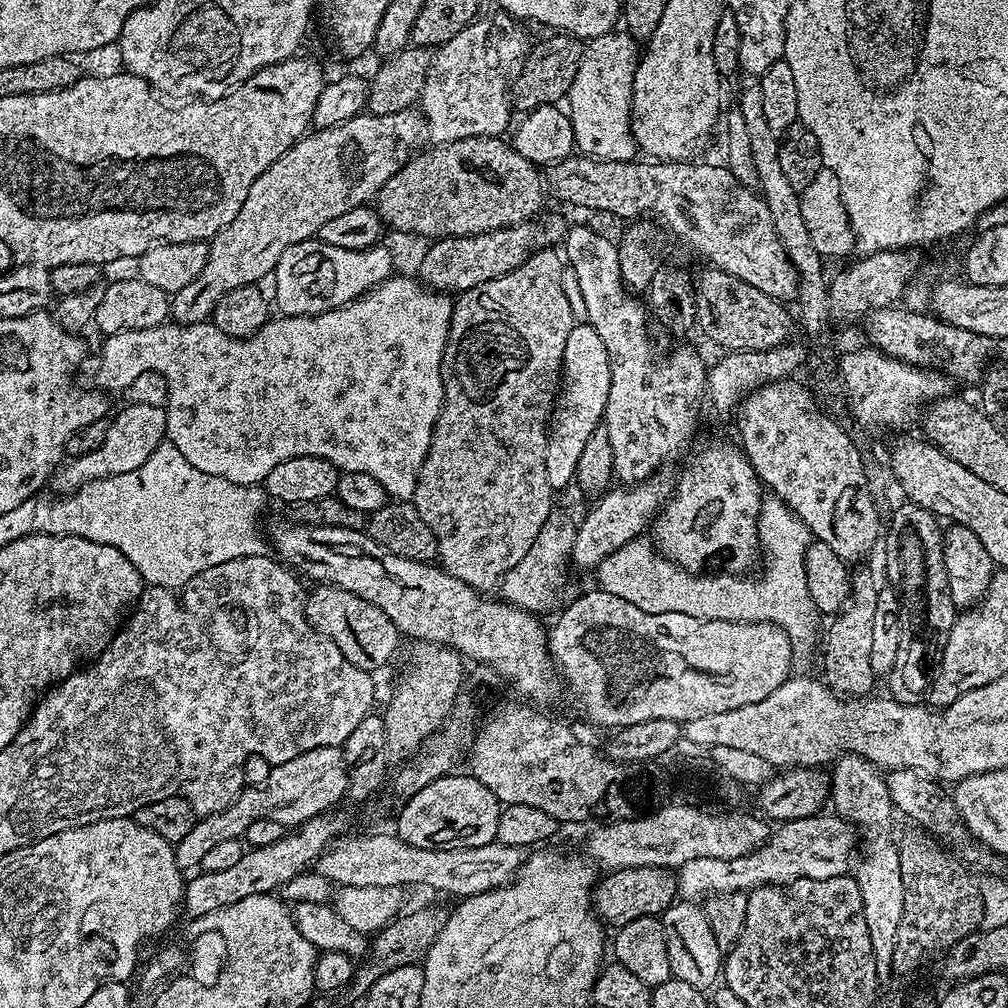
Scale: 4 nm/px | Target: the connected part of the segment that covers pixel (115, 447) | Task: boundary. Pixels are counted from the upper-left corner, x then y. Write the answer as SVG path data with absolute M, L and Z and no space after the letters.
M125 403L123 407L124 409L116 417L113 415L108 420L106 439L103 440L102 446L98 446L98 450L94 450L90 454L71 457L51 473L50 486L52 484L53 490L56 491L53 493L67 493L90 480L130 474L130 470L138 470L138 466L142 466L142 462L146 462L146 458L150 458L150 454L154 454L157 446L165 443L168 431L163 408L130 403Z

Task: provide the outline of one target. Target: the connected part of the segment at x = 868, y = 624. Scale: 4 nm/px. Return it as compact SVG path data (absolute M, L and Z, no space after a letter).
M853 571L850 576L850 599L840 609L836 620L828 628L828 637L823 637L824 676L823 683L833 692L845 698L864 698L869 695L874 681L870 666L870 645L874 627L874 606L878 602L878 583L868 572Z

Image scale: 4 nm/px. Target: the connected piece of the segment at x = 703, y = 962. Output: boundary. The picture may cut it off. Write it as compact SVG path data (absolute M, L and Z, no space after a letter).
M680 898L659 919L666 934L666 954L670 954L673 977L682 982L690 982L690 986L701 990L715 989L722 976L722 953L714 939L714 930L710 930L710 918L706 918L703 907L699 903Z

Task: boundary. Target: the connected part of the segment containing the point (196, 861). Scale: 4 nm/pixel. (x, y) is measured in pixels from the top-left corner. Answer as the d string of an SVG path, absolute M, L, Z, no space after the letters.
M319 748L306 750L290 762L275 765L269 780L260 787L245 787L233 804L221 812L197 819L196 825L175 844L176 862L181 870L199 869L202 858L212 847L221 842L240 840L250 822L258 818L270 818L270 822L282 822L285 830L295 829L310 818L322 816L333 811L332 807L348 795L348 769L344 753L340 748Z

